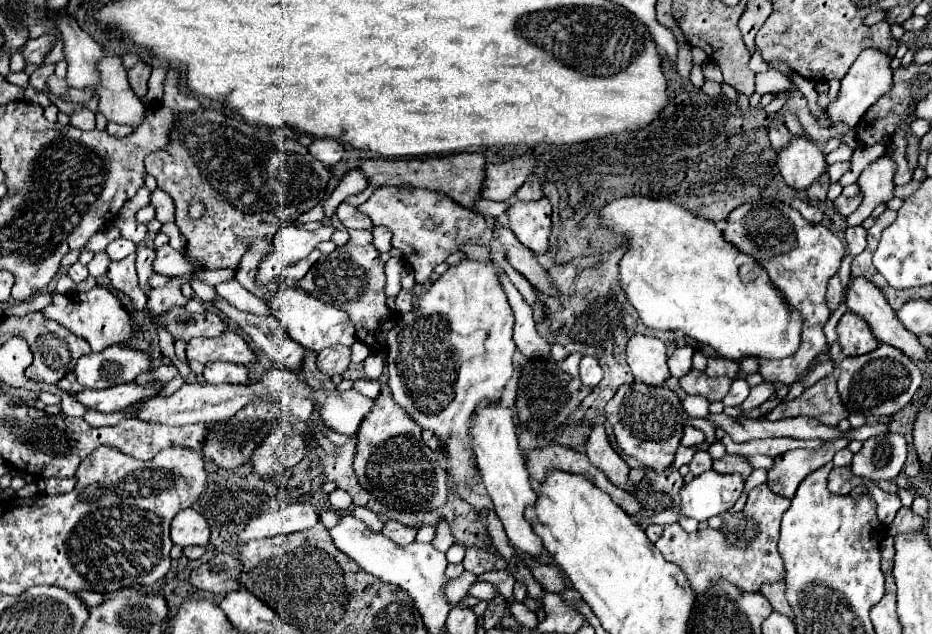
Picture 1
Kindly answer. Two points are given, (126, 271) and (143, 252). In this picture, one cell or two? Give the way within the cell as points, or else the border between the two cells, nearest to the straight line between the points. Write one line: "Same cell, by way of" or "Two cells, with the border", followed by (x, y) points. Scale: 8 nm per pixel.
Two cells, with the border (135, 253), (135, 255), (137, 256), (136, 270), (139, 278), (139, 285), (140, 288), (148, 295)

